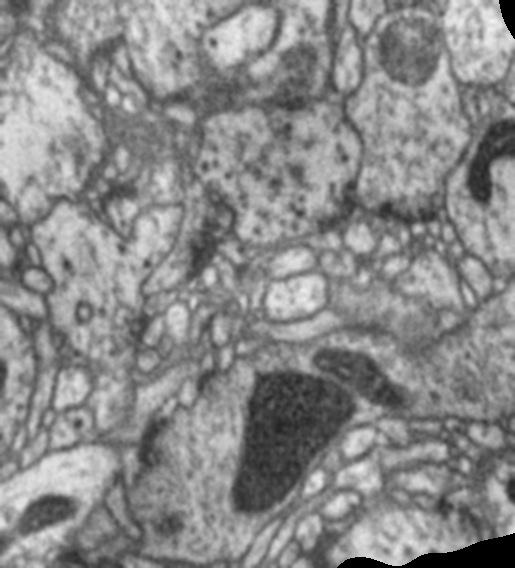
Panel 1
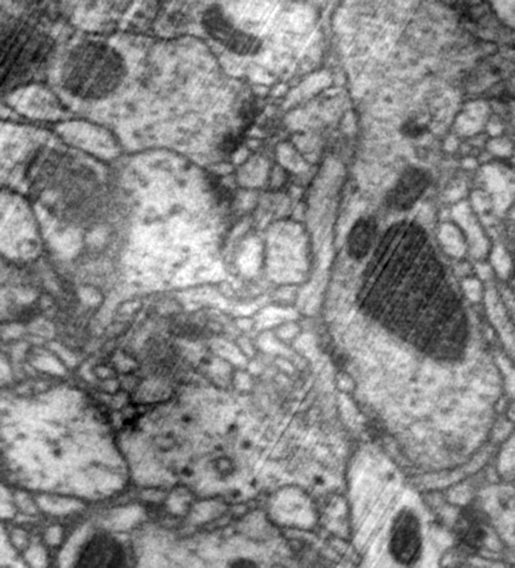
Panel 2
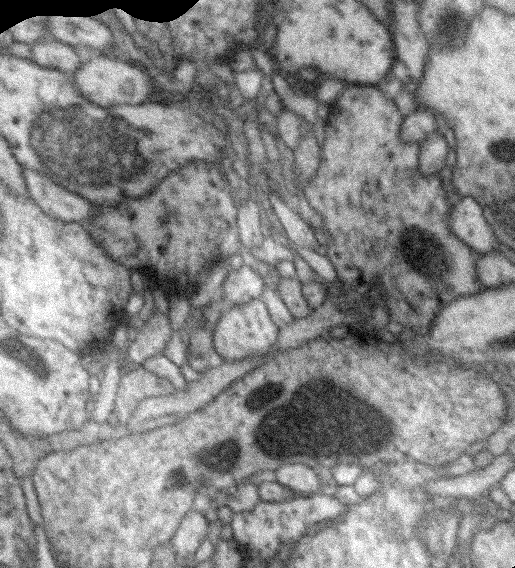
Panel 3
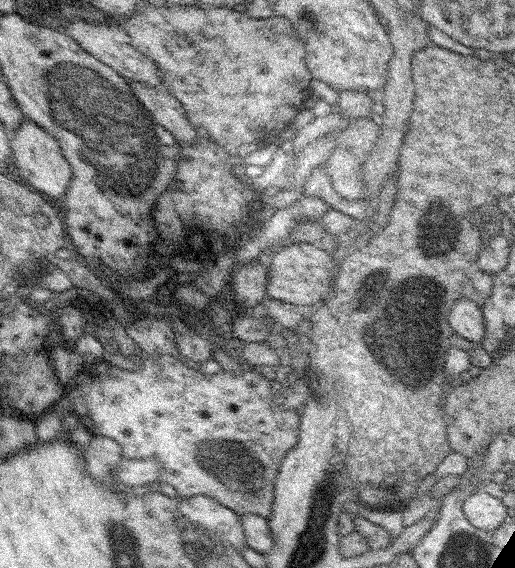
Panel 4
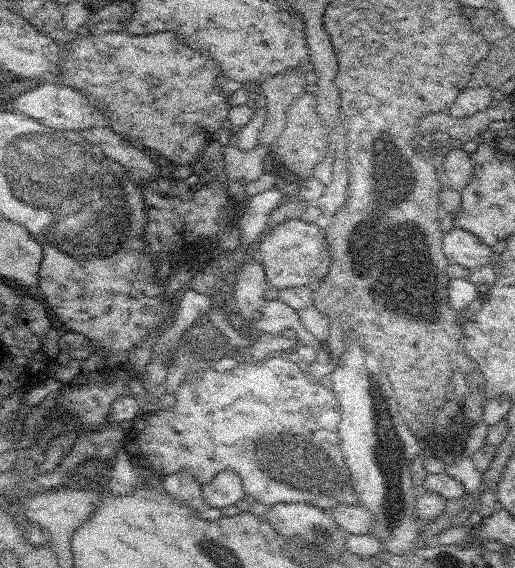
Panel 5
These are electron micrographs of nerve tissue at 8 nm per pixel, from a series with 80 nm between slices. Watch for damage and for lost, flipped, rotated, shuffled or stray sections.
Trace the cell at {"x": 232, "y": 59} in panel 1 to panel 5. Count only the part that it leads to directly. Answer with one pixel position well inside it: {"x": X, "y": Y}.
{"x": 13, "y": 253}

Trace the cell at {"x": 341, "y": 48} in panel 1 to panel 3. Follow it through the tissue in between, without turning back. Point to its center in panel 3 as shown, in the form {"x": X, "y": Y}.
{"x": 58, "y": 204}

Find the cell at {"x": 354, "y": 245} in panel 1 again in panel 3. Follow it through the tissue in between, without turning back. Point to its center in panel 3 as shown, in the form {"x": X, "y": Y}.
{"x": 153, "y": 339}

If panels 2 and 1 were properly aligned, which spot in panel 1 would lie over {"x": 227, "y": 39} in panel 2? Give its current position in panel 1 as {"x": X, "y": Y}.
{"x": 478, "y": 159}

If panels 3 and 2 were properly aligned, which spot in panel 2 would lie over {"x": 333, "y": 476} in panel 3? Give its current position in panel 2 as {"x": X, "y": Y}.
{"x": 468, "y": 277}

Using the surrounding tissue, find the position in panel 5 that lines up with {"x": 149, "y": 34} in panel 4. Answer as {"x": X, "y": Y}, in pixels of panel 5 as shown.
{"x": 66, "y": 74}

